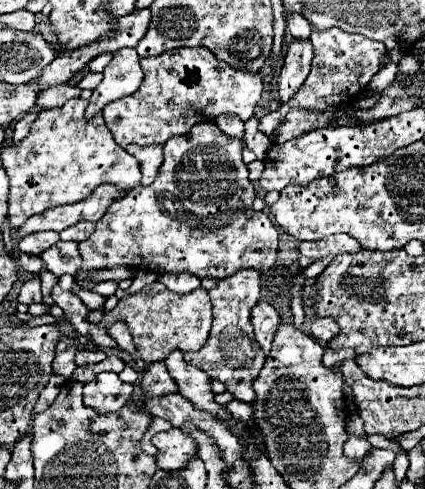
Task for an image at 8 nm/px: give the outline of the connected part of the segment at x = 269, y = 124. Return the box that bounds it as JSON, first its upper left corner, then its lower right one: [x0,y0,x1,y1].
[259,26,385,136]

